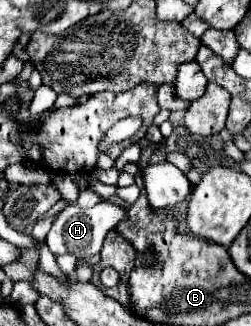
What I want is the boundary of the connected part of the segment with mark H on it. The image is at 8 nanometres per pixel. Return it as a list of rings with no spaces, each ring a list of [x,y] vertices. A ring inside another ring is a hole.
[[[101,201],[91,209],[83,209],[79,205],[67,205],[55,219],[45,243],[51,249],[53,255],[63,255],[63,253],[71,253],[73,257],[91,257],[97,255],[101,251],[103,239],[105,235],[115,229],[115,225],[119,221],[123,221],[125,213],[123,209],[119,209],[119,205],[113,205],[109,201]]]

